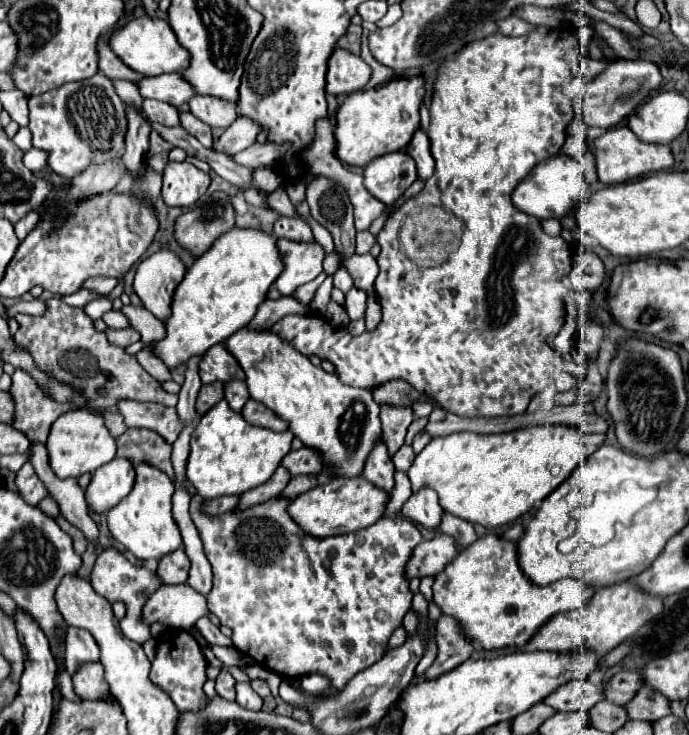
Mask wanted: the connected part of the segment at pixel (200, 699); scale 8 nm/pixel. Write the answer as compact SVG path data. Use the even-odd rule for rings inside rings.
M168 628L162 636L158 636L156 658L152 660L150 680L172 698L172 702L176 704L176 708L180 712L198 712L208 706L210 698L202 690L204 682L208 680L206 678L206 660L204 660L198 640L186 630Z

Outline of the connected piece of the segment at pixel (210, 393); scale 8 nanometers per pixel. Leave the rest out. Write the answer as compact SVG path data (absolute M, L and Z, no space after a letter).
M214 382L214 384L206 384L200 388L198 394L198 402L196 402L196 410L200 410L200 414L206 414L214 404L218 404L224 398L224 382Z

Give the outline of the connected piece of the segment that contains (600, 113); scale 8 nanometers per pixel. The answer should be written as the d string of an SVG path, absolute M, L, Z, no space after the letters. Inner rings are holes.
M616 60L604 72L600 72L590 84L586 84L586 98L582 104L584 122L588 126L614 128L644 100L652 98L662 84L662 70L648 60Z

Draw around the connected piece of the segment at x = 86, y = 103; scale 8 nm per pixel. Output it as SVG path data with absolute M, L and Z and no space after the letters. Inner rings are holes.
M96 72L92 78L64 84L56 90L48 90L28 100L30 106L30 130L34 148L48 152L48 166L64 176L72 178L92 160L108 160L124 152L126 116L124 102L114 90L110 78Z

